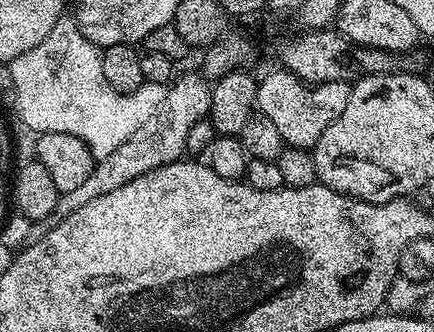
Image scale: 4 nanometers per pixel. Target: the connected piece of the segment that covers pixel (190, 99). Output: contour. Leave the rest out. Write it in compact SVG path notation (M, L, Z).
M187 72L176 75L173 83L167 88L165 98L161 102L161 106L157 106L157 110L153 110L153 114L141 127L134 129L130 138L121 144L113 154L102 157L96 163L95 168L89 174L89 178L85 178L82 186L77 186L77 190L69 190L60 195L56 204L54 215L62 218L73 214L73 210L77 210L81 206L85 206L85 202L93 202L93 198L101 198L101 194L109 194L109 190L117 190L121 186L125 186L125 182L133 182L133 178L141 178L141 174L149 174L149 170L157 170L166 164L174 164L176 160L184 159L187 152L187 139L189 138L189 130L202 120L208 119L211 111L211 89L212 81L206 80L203 76L198 76L195 72Z

